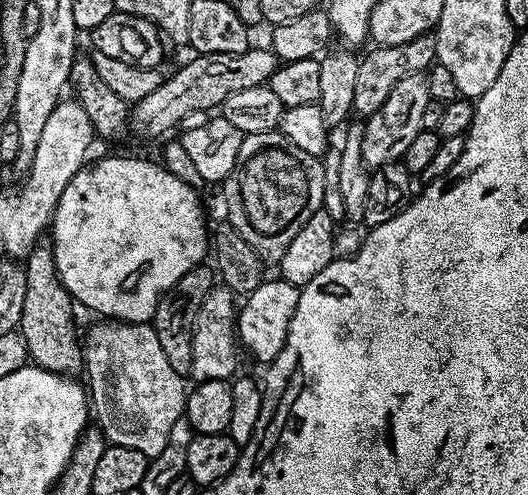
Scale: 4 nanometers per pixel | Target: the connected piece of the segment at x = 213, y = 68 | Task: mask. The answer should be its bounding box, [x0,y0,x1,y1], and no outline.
[129,46,277,137]

